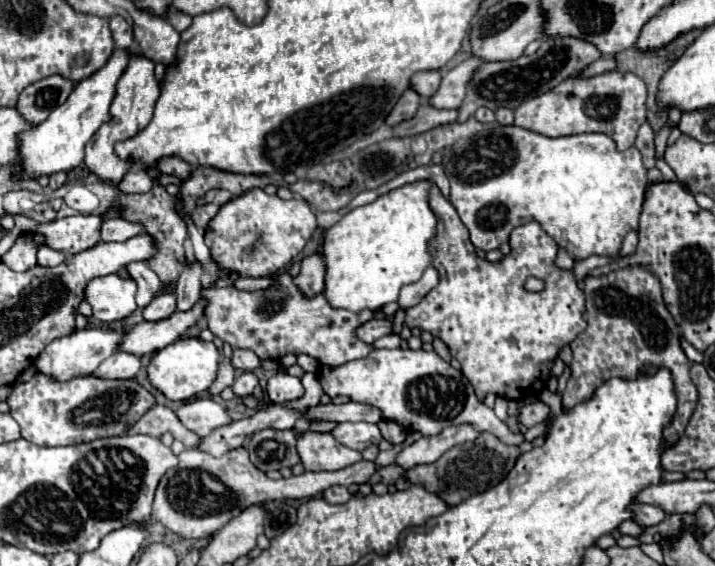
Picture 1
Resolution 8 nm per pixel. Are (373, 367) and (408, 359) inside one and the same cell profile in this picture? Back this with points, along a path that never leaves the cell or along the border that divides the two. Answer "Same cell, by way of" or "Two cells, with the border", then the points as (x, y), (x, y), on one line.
Same cell, by way of (393, 377)

